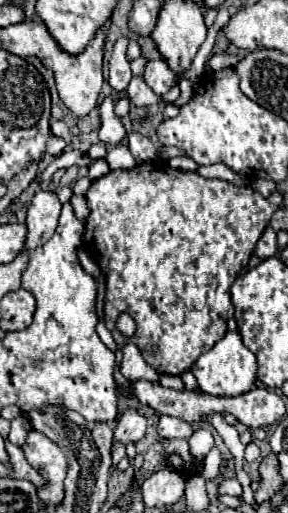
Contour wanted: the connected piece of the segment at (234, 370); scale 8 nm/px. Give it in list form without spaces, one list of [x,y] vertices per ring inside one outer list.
[[[227,332],[223,340],[219,340],[209,352],[201,354],[199,360],[195,362],[191,370],[199,382],[199,390],[209,396],[219,396],[219,398],[231,398],[239,396],[251,390],[255,384],[255,374],[257,374],[257,362],[255,356],[245,344],[241,342],[241,336],[237,332]]]

